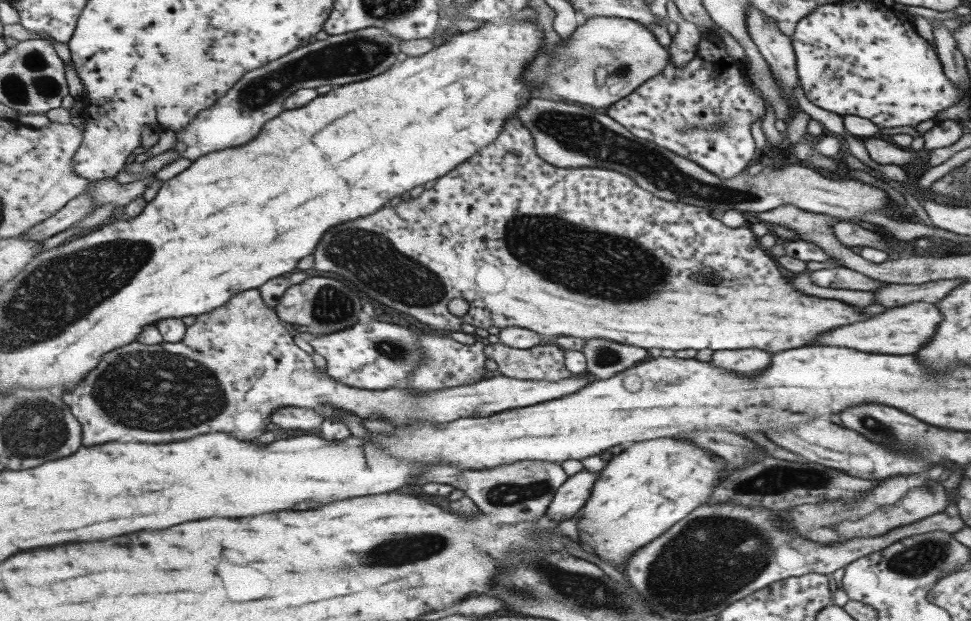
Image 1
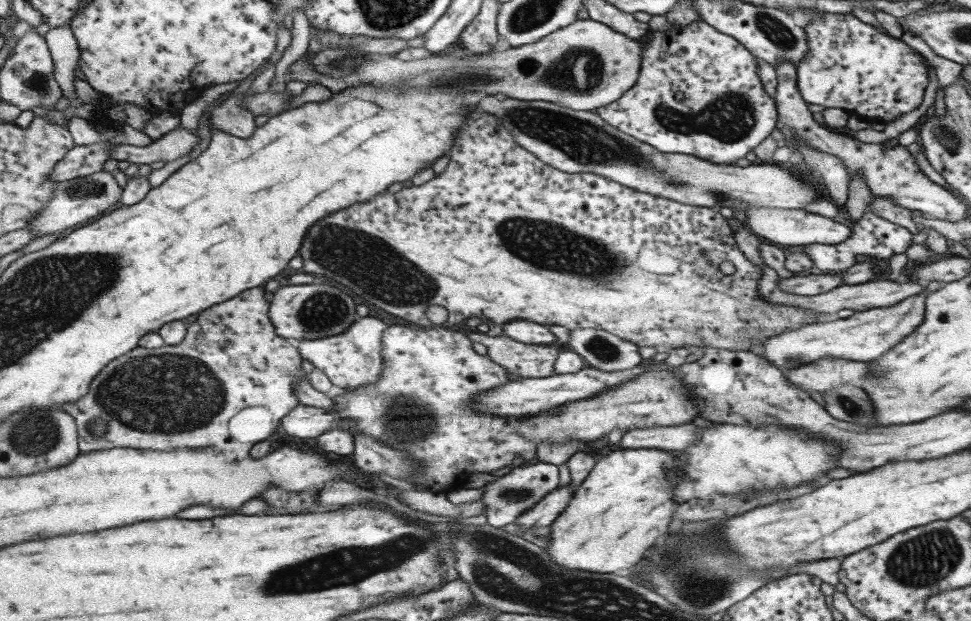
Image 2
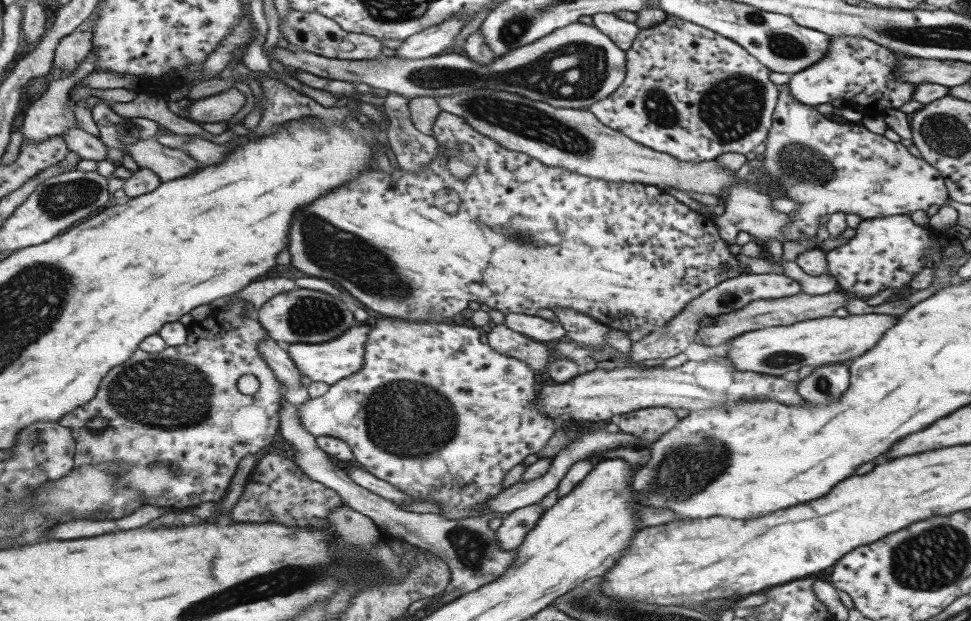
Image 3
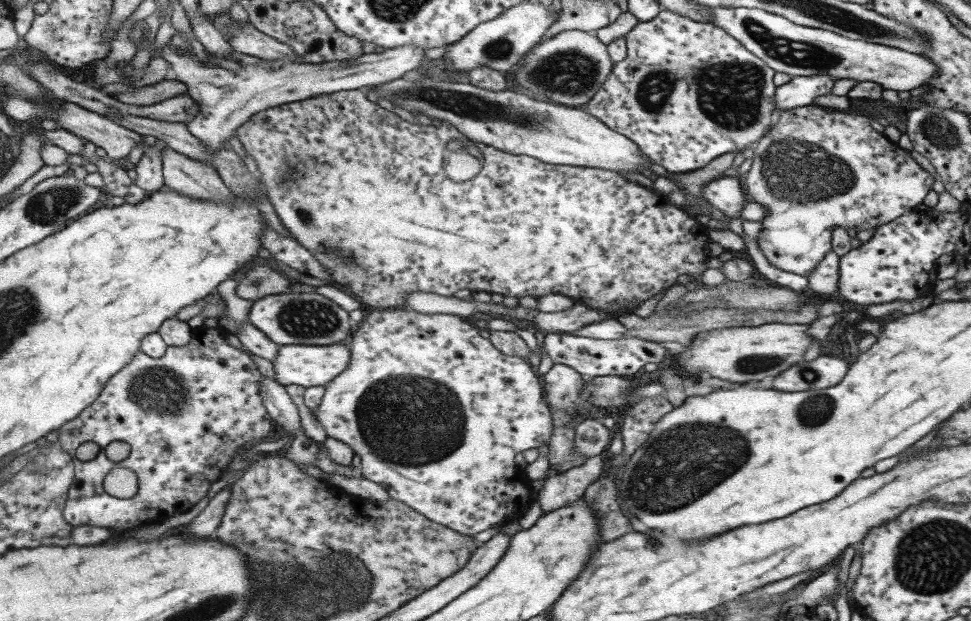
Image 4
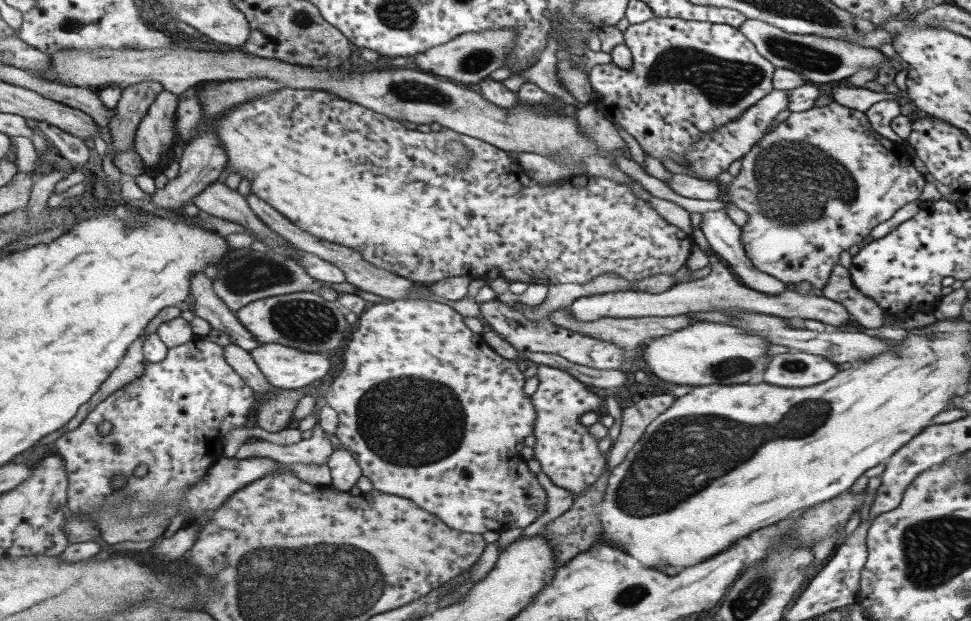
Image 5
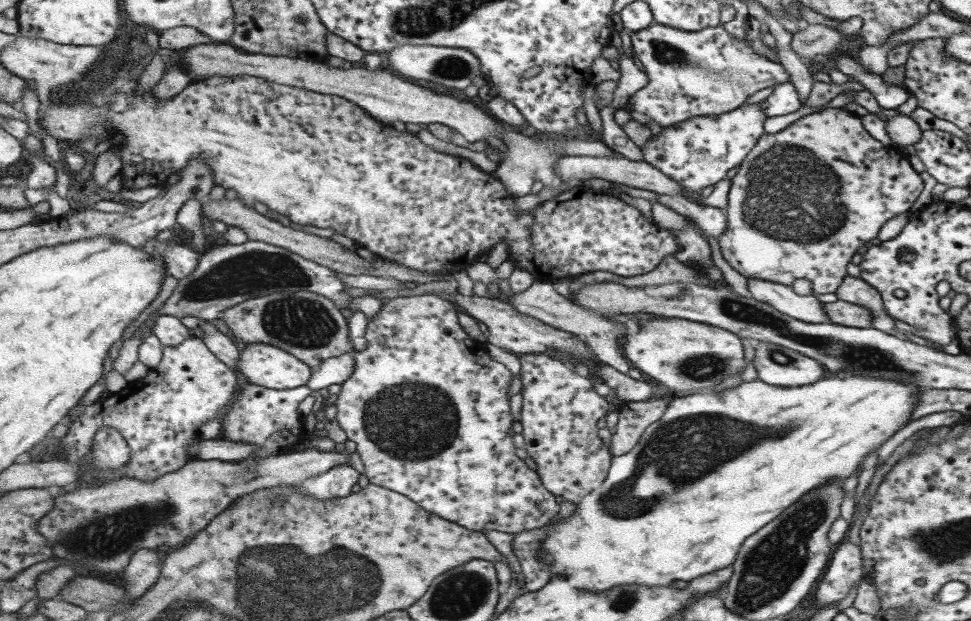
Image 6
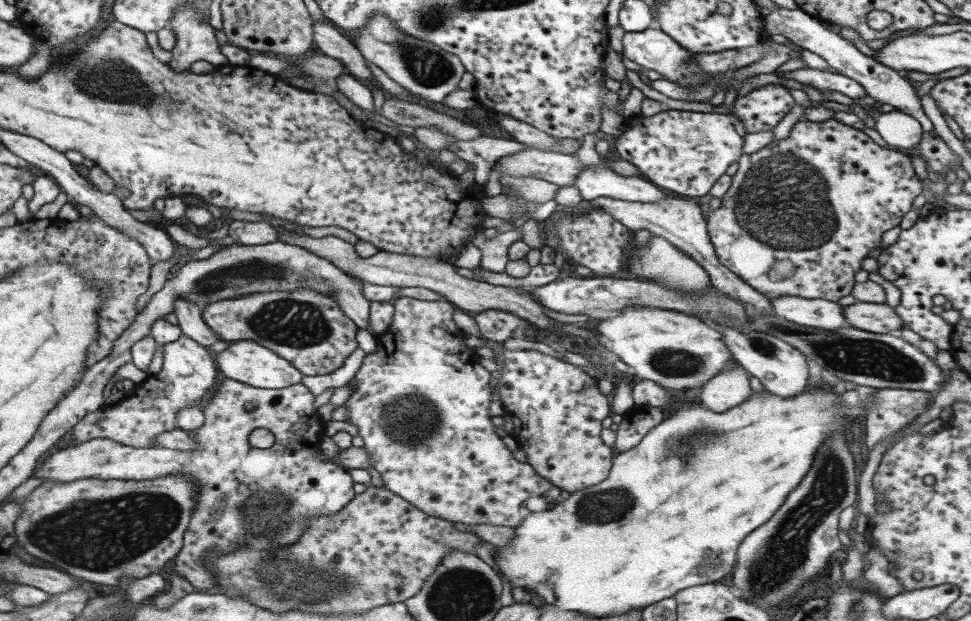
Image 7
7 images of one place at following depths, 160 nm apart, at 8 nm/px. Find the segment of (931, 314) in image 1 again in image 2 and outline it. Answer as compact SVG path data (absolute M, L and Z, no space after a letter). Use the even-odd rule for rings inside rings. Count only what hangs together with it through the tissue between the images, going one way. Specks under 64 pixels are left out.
M932 280L924 284L924 291L918 295L905 297L901 302L893 306L870 308L855 313L845 320L821 320L821 324L801 326L799 330L791 330L785 334L779 334L775 338L769 338L763 342L765 360L773 362L777 368L795 368L803 362L819 360L821 356L831 358L845 358L845 360L859 360L867 362L873 360L887 350L891 350L899 340L909 336L917 326L923 322L925 297L943 286L943 282Z

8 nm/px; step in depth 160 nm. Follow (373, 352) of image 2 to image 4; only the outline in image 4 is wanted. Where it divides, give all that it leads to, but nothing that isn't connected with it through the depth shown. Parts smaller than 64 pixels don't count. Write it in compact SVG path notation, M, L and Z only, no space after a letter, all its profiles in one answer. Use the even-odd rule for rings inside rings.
M293 343L281 345L276 361L273 362L275 378L283 386L286 384L299 384L305 389L312 386L328 386L344 370L348 369L352 361L352 346L337 343L336 345L313 346Z

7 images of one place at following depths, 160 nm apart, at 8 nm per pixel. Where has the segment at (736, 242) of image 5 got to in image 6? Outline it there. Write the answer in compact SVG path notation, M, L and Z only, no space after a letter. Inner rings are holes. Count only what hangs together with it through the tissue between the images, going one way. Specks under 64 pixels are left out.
M657 195L656 203L688 218L698 230L711 238L719 238L727 228L726 214L719 208L688 202L680 195ZM748 278L746 287L756 301L768 304L795 320L809 324L828 322L822 310L823 303L811 294L800 296L790 286L756 278Z

